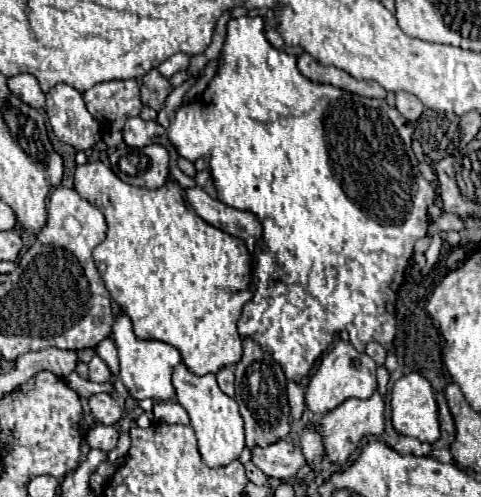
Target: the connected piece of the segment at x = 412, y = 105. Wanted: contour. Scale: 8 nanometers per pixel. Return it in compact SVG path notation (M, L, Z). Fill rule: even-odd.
M398 92L396 94L396 108L410 120L410 122L416 122L420 118L420 114L424 112L424 104L414 96L414 94L408 94L408 92Z

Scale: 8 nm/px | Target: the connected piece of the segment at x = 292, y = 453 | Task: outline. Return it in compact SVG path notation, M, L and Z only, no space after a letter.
M286 440L252 448L252 462L270 478L290 480L306 462L302 450Z

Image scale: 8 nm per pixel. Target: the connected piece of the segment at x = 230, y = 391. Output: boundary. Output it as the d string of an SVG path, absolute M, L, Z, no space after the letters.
M226 366L220 372L216 372L218 378L218 386L222 392L226 392L228 396L234 396L234 368Z

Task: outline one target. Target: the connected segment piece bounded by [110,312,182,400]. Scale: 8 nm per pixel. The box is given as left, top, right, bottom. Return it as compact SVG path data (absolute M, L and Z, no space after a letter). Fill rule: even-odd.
M120 312L114 318L110 338L114 340L116 350L118 350L122 382L124 382L128 394L134 400L144 400L144 398L168 400L168 398L174 396L174 386L172 386L172 380L170 380L172 378L172 368L178 362L182 362L180 352L174 346L170 346L166 342L160 342L160 340L138 340L134 330L132 330L132 322L124 312Z

